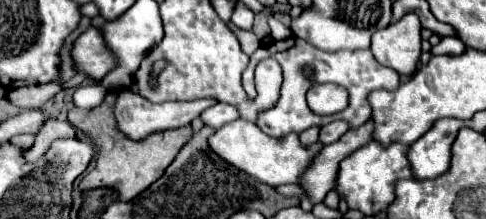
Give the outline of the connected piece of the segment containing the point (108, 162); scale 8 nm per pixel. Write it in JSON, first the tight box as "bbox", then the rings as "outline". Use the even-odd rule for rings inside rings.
{"bbox":[69,91,193,201],"outline":[[[109,91],[105,95],[103,103],[93,109],[79,109],[79,107],[69,109],[69,123],[73,123],[73,127],[81,129],[83,133],[87,133],[99,149],[97,167],[79,183],[79,189],[85,191],[85,189],[95,189],[95,187],[111,187],[111,189],[119,191],[119,199],[131,201],[165,173],[165,169],[171,165],[171,161],[175,159],[179,149],[193,137],[193,129],[191,129],[191,125],[187,125],[183,129],[151,133],[151,135],[143,137],[143,141],[131,141],[115,125],[113,107],[117,101],[117,93],[119,91]],[[171,143],[173,143],[173,157],[171,157]]]}

